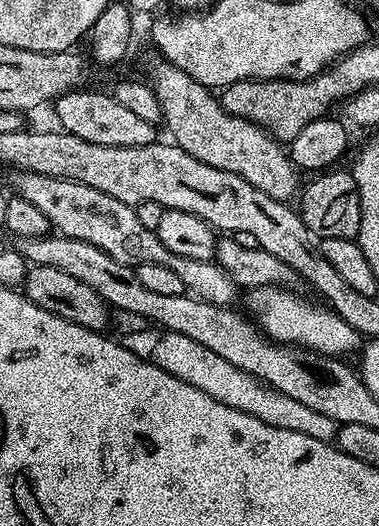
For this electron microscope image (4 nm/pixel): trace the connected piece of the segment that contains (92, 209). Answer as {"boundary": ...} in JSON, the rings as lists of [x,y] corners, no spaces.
{"boundary":[[[22,171],[17,177],[20,198],[36,205],[43,217],[47,217],[54,232],[87,241],[103,249],[103,253],[111,253],[115,261],[134,269],[152,263],[167,265],[167,269],[175,269],[175,273],[179,273],[186,292],[208,303],[228,307],[239,294],[237,282],[217,262],[213,259],[179,257],[179,253],[171,253],[171,249],[159,241],[157,232],[142,225],[136,210],[123,201],[115,201],[115,197],[107,197],[107,193],[99,193],[99,189],[91,189],[91,185],[83,185],[79,181],[67,181],[31,171]]]}

